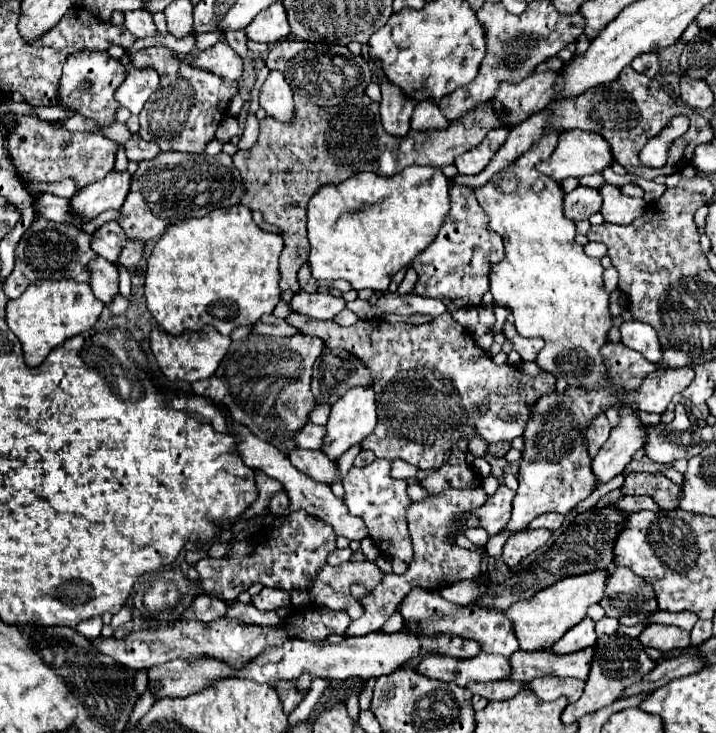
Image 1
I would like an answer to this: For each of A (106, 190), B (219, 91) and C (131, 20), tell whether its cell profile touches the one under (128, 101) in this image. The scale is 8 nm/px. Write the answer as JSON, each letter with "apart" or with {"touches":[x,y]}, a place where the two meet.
{"A":"apart","B":{"touches":[158,83]},"C":"apart"}

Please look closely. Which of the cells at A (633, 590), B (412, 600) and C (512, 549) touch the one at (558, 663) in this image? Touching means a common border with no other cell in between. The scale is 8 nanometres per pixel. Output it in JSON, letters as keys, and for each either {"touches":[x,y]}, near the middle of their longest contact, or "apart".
{"A":"apart","B":{"touches":[513,652]},"C":"apart"}

